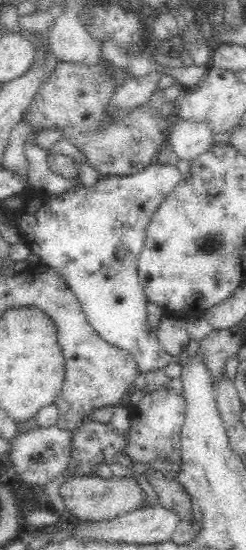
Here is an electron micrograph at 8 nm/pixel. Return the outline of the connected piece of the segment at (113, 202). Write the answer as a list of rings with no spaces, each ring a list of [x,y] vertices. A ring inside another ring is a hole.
[[[154,162],[138,172],[129,175],[102,175],[91,187],[73,176],[73,187],[60,194],[48,193],[42,196],[41,206],[32,206],[30,198],[23,199],[16,224],[23,234],[24,242],[40,256],[41,265],[54,268],[69,285],[75,298],[81,303],[82,311],[92,329],[108,344],[125,350],[137,364],[137,369],[147,373],[164,369],[174,357],[162,350],[157,337],[157,328],[150,328],[147,304],[149,301],[141,286],[138,273],[138,258],[142,253],[146,229],[158,206],[180,184],[177,167]]]

